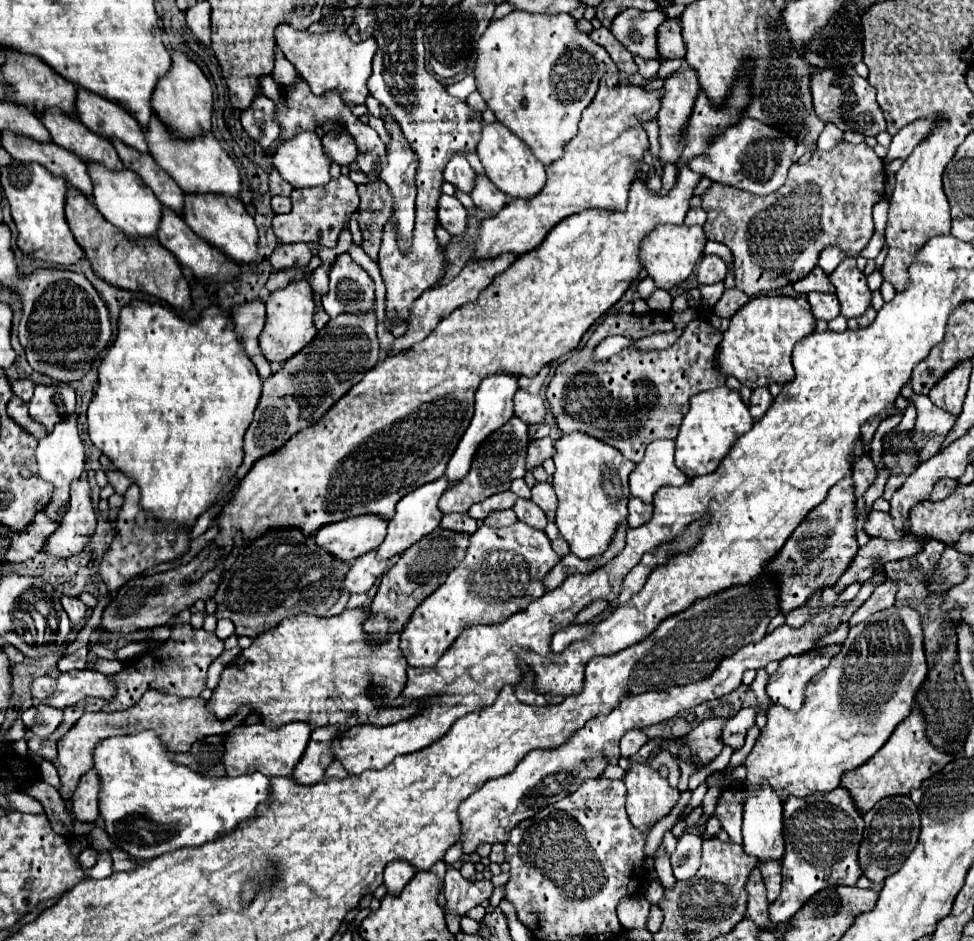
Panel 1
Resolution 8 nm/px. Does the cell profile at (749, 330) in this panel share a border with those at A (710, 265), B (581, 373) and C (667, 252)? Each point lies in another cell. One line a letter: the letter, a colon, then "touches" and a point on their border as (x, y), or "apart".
A: apart
B: touches (716, 358)
C: apart

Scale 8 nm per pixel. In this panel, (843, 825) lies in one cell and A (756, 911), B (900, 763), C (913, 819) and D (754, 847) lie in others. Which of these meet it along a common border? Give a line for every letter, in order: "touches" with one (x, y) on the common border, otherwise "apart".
A: touches (768, 916)
B: touches (851, 799)
C: touches (857, 852)
D: touches (783, 833)

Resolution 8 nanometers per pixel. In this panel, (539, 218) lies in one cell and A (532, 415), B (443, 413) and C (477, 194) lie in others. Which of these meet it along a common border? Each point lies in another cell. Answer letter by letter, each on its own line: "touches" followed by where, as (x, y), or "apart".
A: apart
B: touches (582, 211)
C: touches (502, 207)

